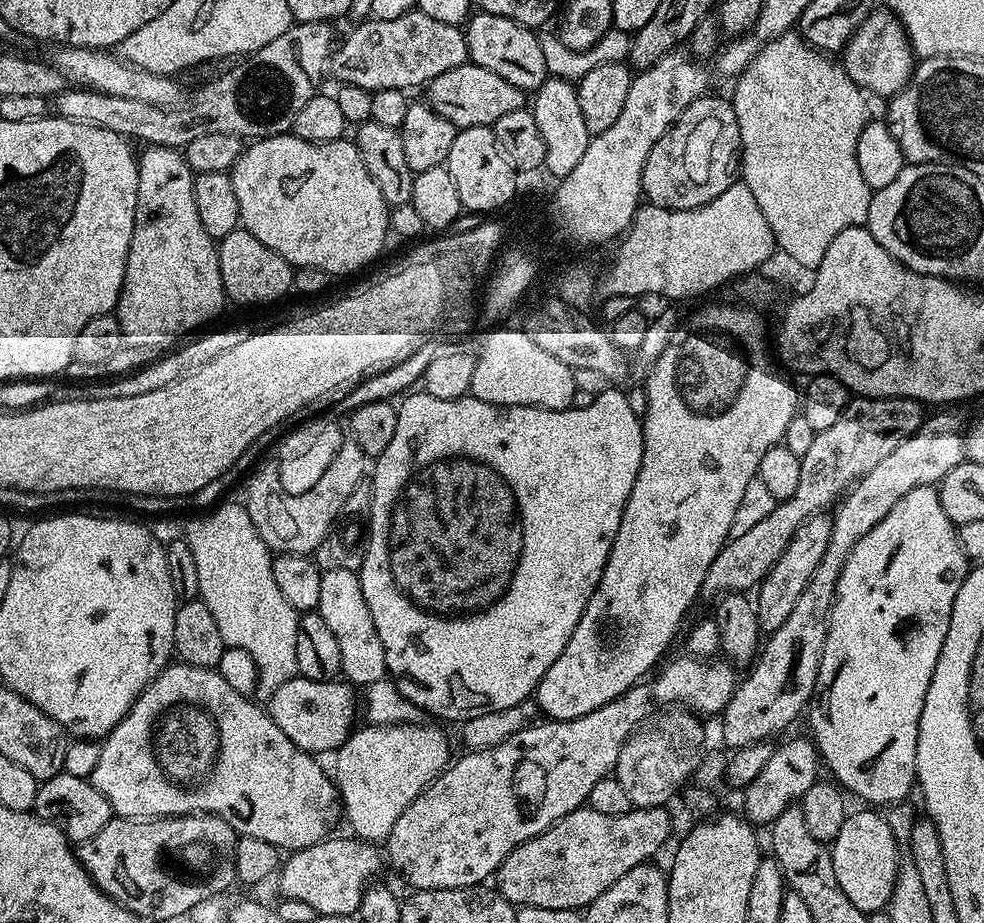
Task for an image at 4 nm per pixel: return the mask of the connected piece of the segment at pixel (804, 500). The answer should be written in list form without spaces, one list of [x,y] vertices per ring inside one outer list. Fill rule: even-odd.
[[[855,397],[854,399],[851,399],[846,410],[842,412],[841,417],[838,418],[837,421],[829,427],[829,429],[817,432],[813,441],[813,445],[811,445],[809,449],[806,450],[806,454],[800,457],[801,477],[798,478],[798,487],[796,490],[794,490],[794,494],[792,494],[790,498],[786,500],[779,501],[774,510],[772,510],[766,517],[762,518],[759,524],[753,526],[753,528],[751,528],[749,532],[745,533],[743,536],[738,536],[736,538],[731,537],[727,544],[724,544],[723,550],[719,552],[716,558],[714,558],[714,562],[710,564],[710,569],[707,570],[706,576],[705,578],[703,578],[702,586],[700,587],[701,597],[703,599],[710,598],[710,600],[716,600],[726,593],[745,593],[751,591],[752,589],[755,589],[761,583],[761,581],[764,580],[769,570],[773,568],[774,562],[776,562],[778,558],[782,556],[783,550],[786,548],[786,546],[789,545],[790,538],[794,536],[794,532],[798,530],[802,522],[808,520],[812,516],[819,515],[820,513],[827,511],[827,507],[832,502],[834,504],[842,495],[845,495],[851,489],[853,484],[856,483],[856,481],[868,474],[874,467],[878,466],[878,464],[882,462],[882,459],[886,458],[886,455],[890,454],[890,452],[893,451],[896,446],[900,445],[906,437],[916,432],[917,429],[920,428],[920,425],[923,424],[926,416],[925,411],[924,413],[922,411],[924,411],[924,408],[919,401],[906,399],[904,397]]]

